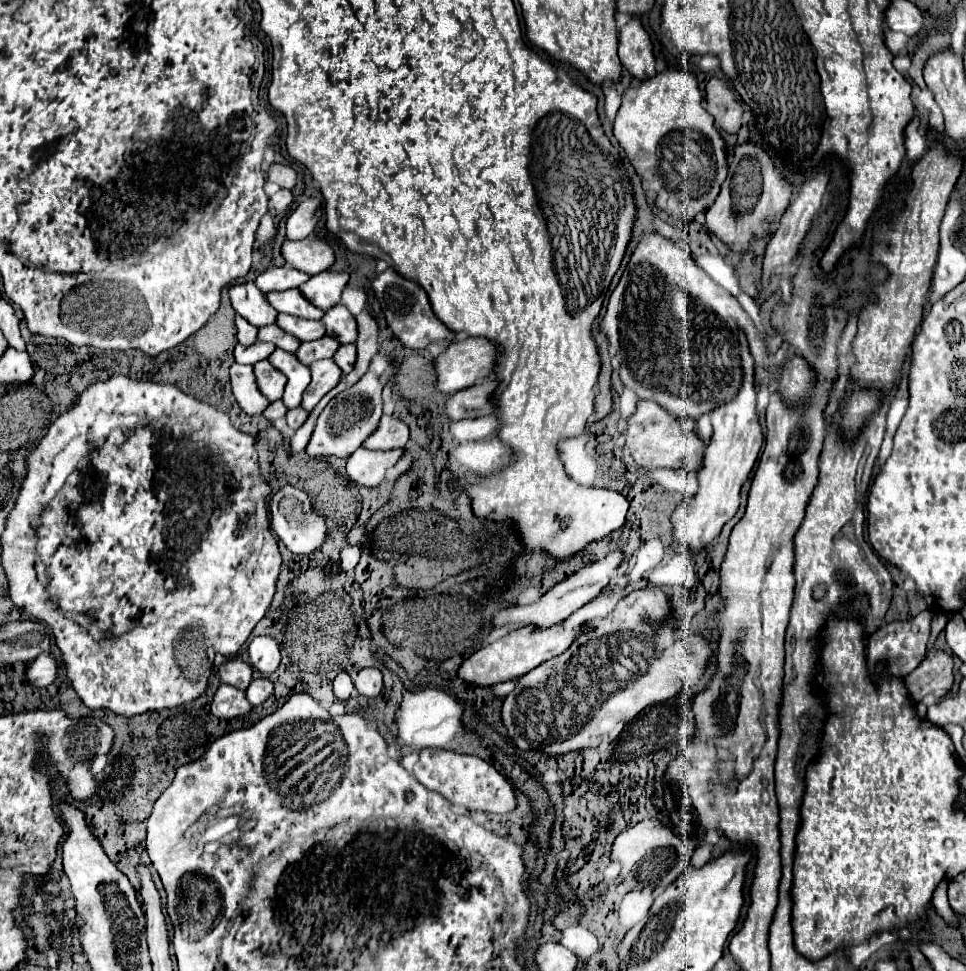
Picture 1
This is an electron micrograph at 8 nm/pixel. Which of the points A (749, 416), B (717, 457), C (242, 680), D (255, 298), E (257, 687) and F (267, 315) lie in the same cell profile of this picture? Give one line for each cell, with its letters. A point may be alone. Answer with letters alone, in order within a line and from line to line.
A B
C
D F
E

